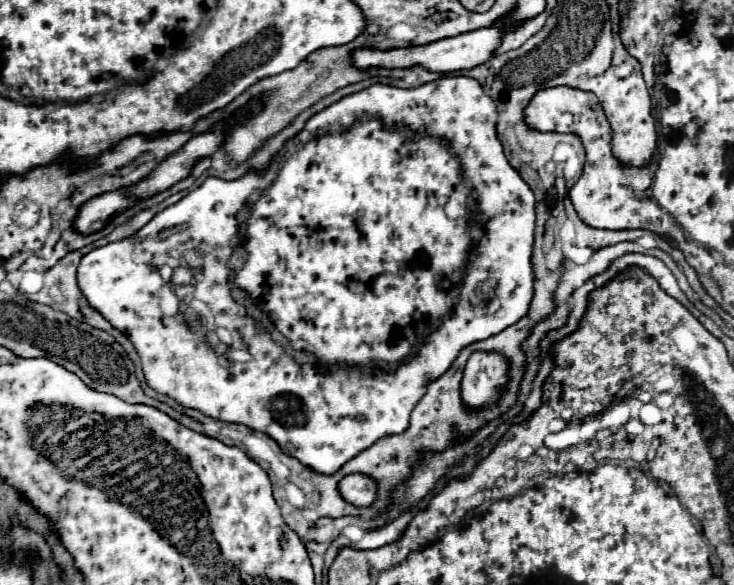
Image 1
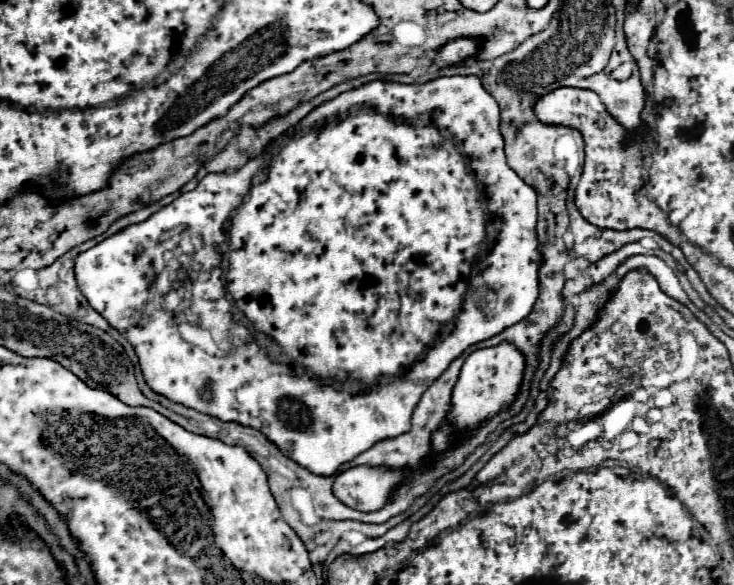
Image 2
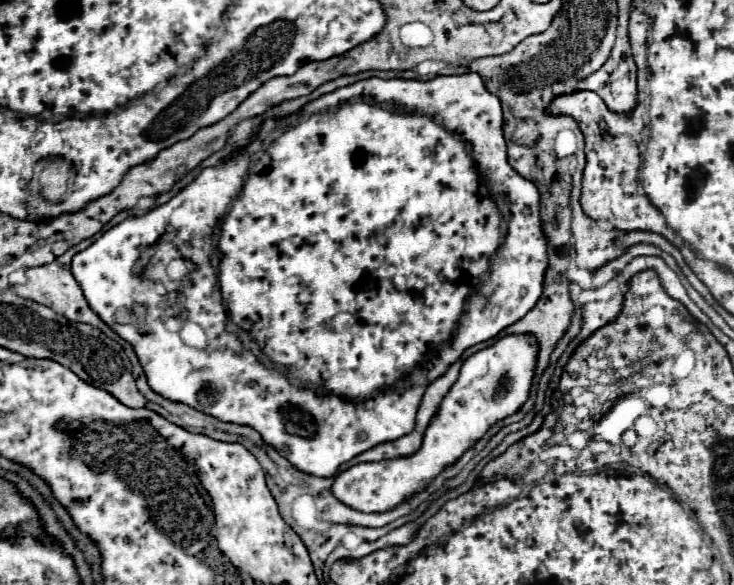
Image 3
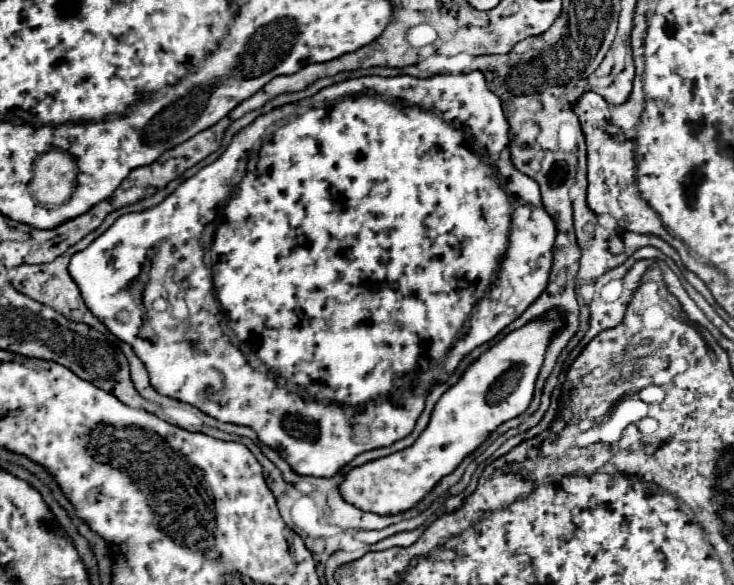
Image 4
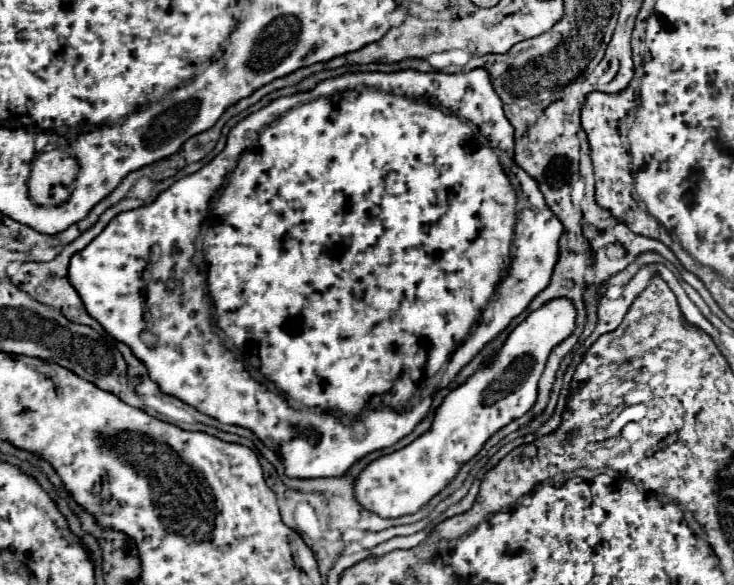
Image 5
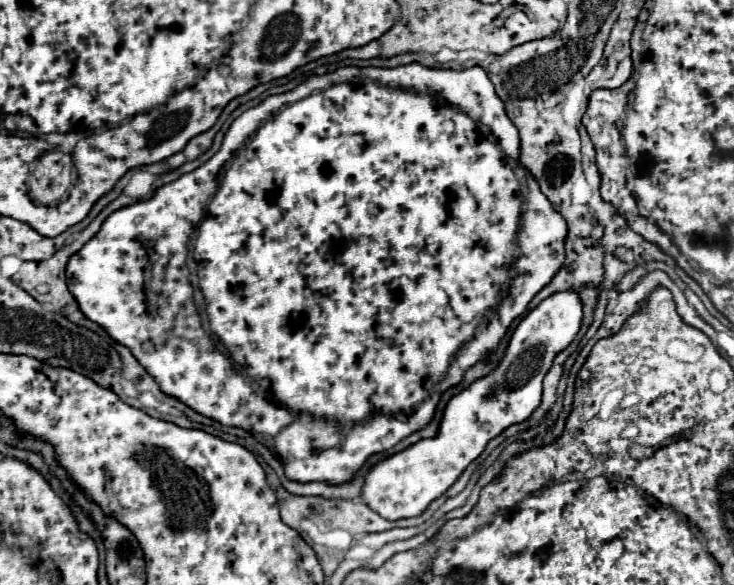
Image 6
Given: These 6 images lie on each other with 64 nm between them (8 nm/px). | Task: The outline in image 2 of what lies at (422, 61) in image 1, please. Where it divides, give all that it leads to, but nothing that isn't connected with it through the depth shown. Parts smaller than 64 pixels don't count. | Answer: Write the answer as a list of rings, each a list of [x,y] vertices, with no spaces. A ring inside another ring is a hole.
[[[452,40],[450,44],[446,44],[444,48],[434,52],[434,64],[440,68],[458,64],[460,60],[474,56],[476,50],[480,48],[480,42],[482,40]]]

